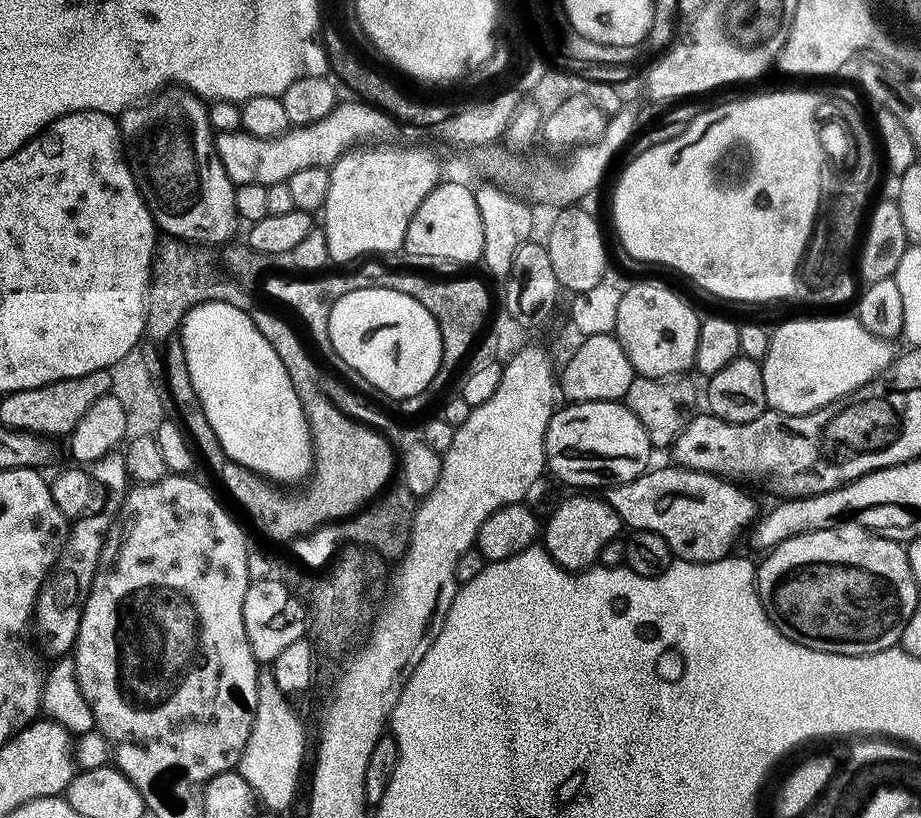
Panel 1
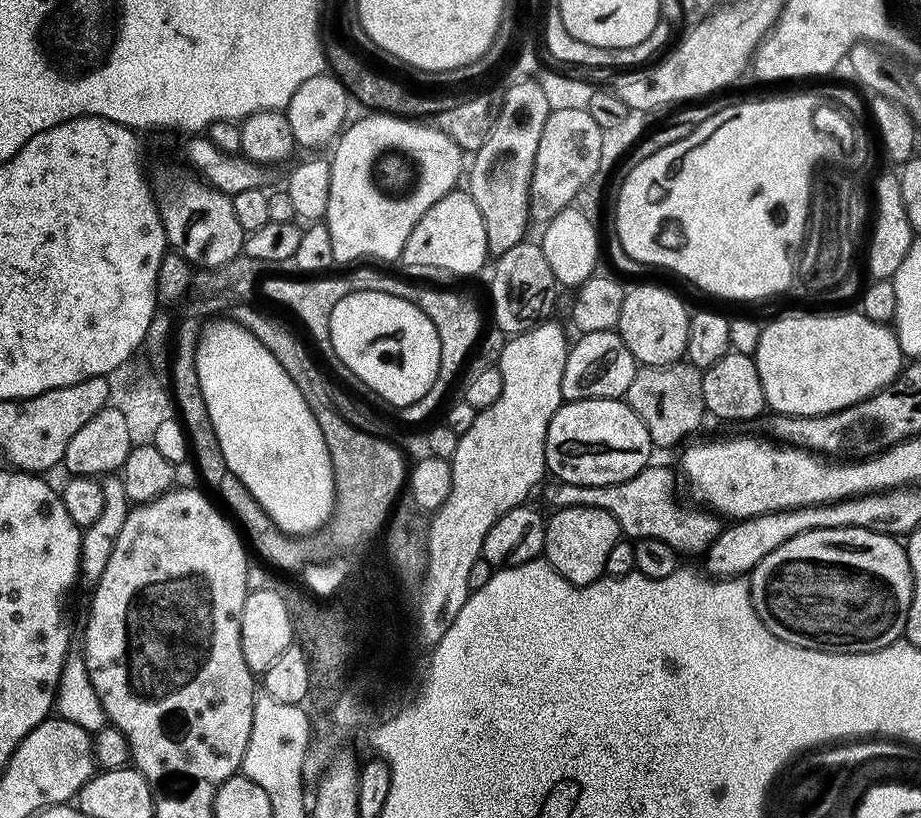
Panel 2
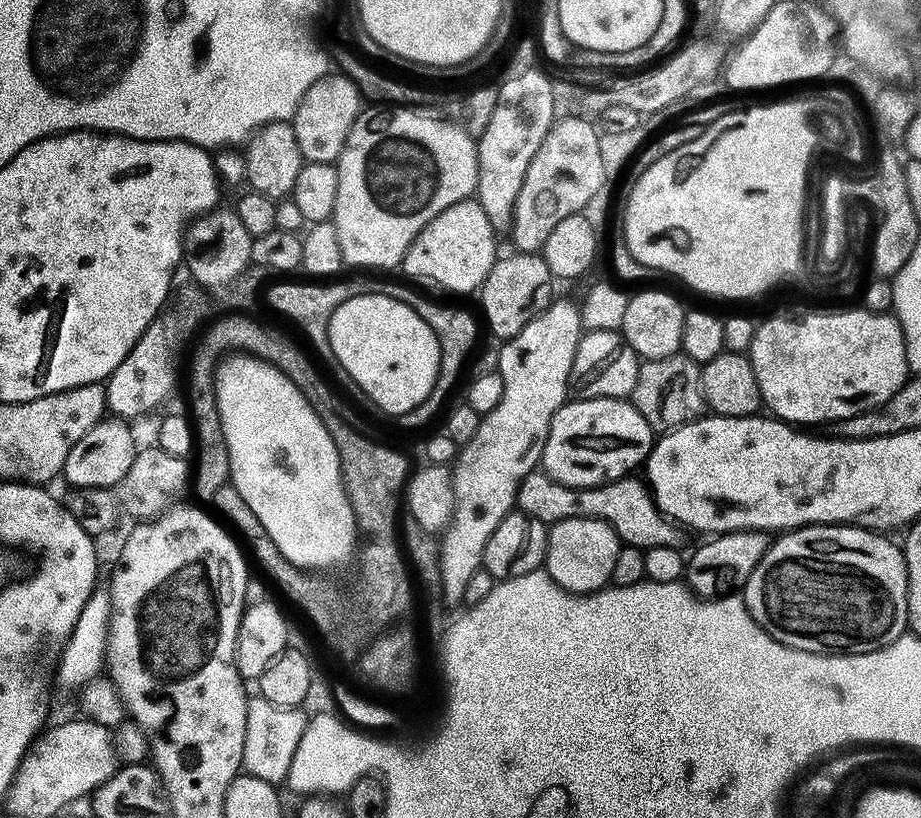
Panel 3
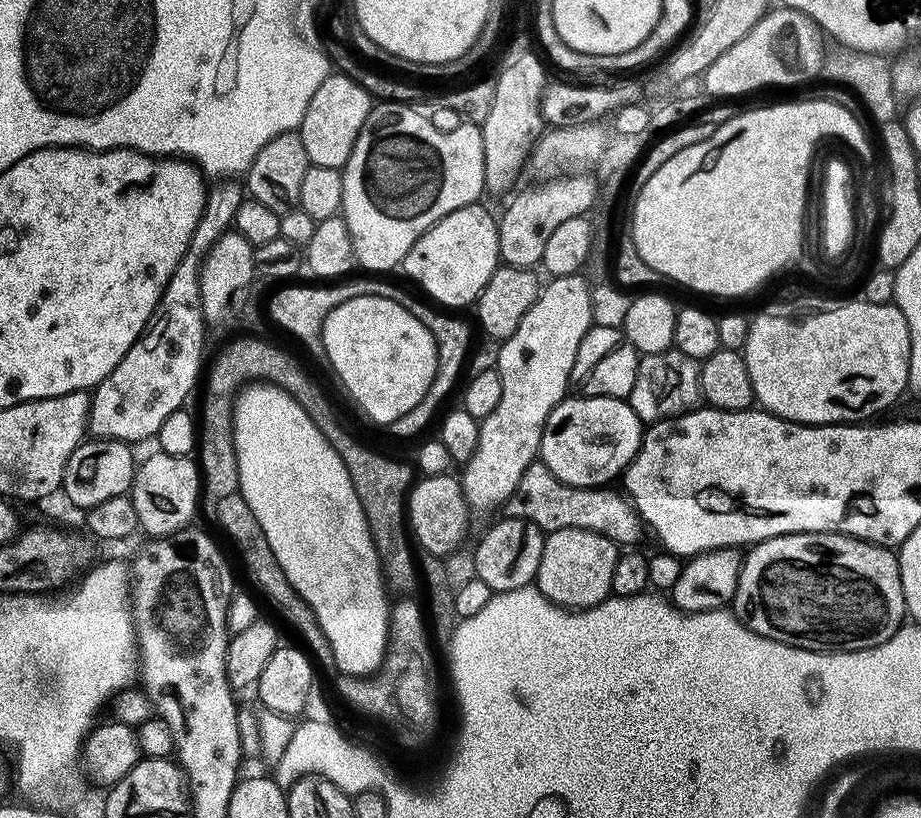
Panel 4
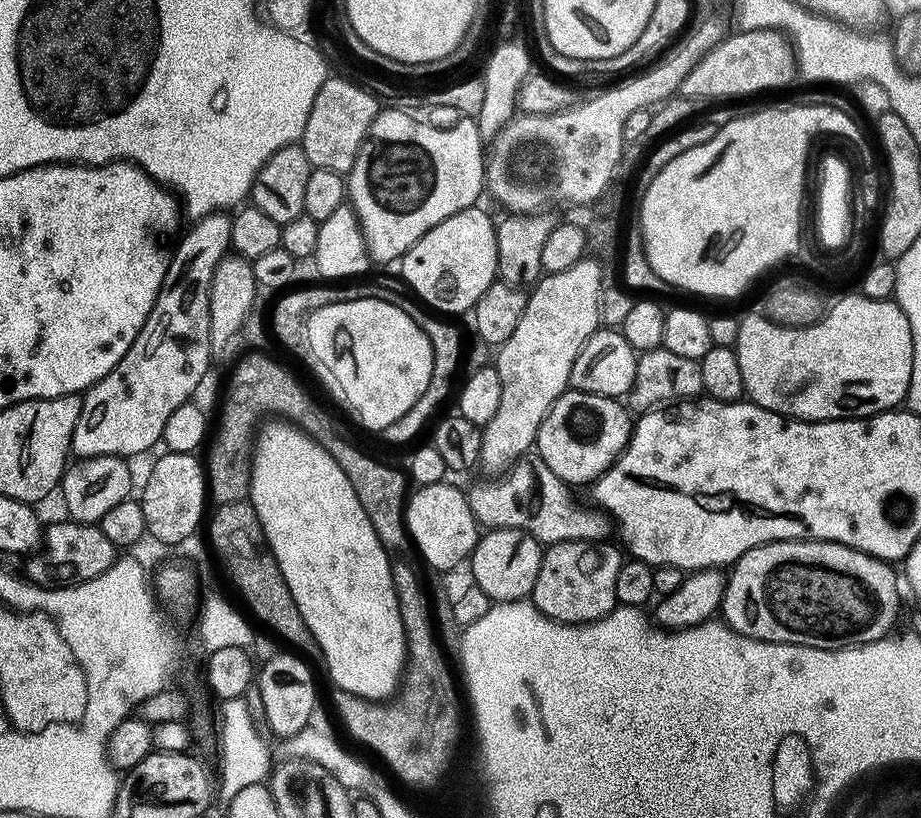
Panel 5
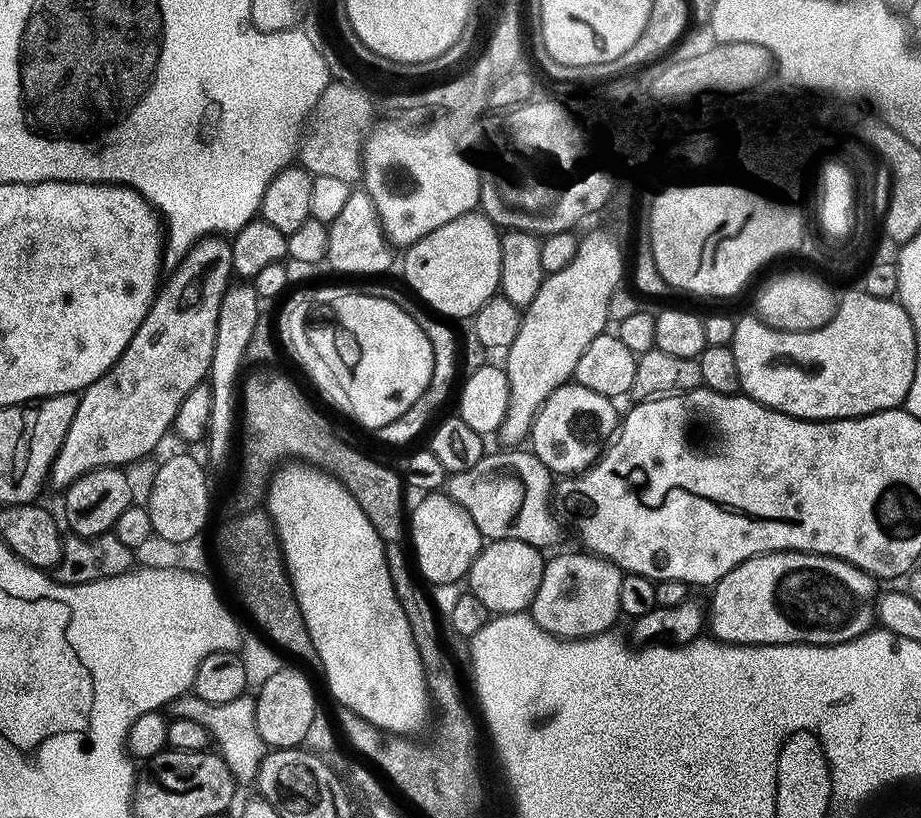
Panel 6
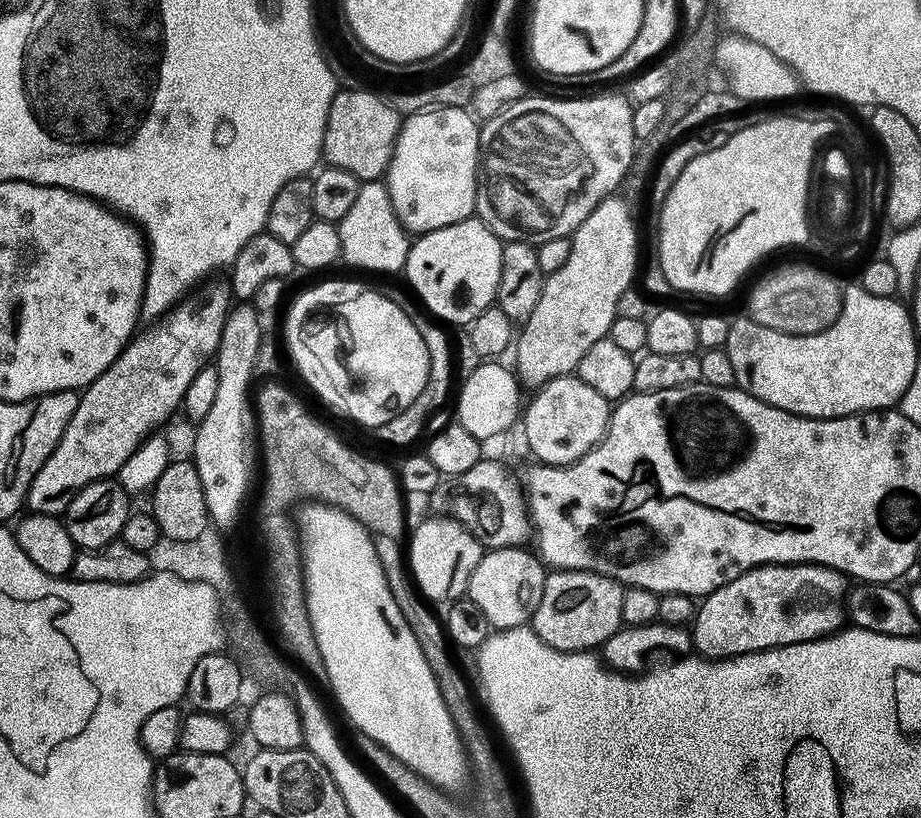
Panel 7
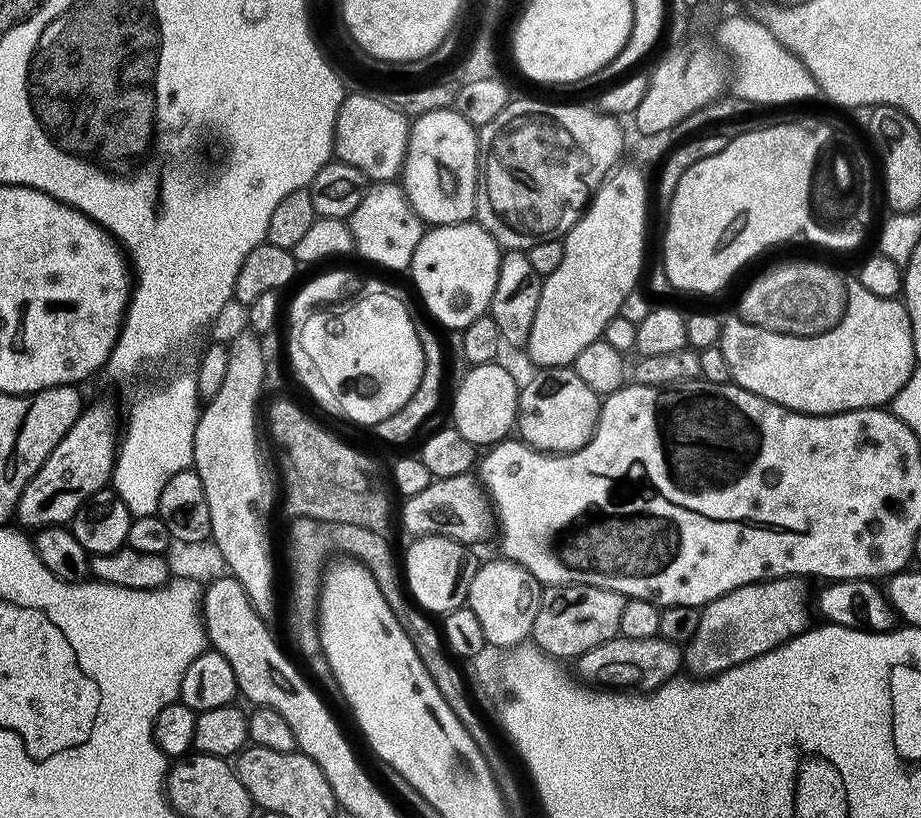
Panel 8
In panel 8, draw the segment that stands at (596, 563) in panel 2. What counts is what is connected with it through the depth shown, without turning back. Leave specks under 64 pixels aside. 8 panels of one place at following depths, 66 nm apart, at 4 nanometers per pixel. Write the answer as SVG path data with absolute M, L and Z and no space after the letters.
M589 584L545 587L534 618L531 639L541 652L561 661L568 662L571 656L583 658L598 645L617 639L625 601L625 596L614 590Z

